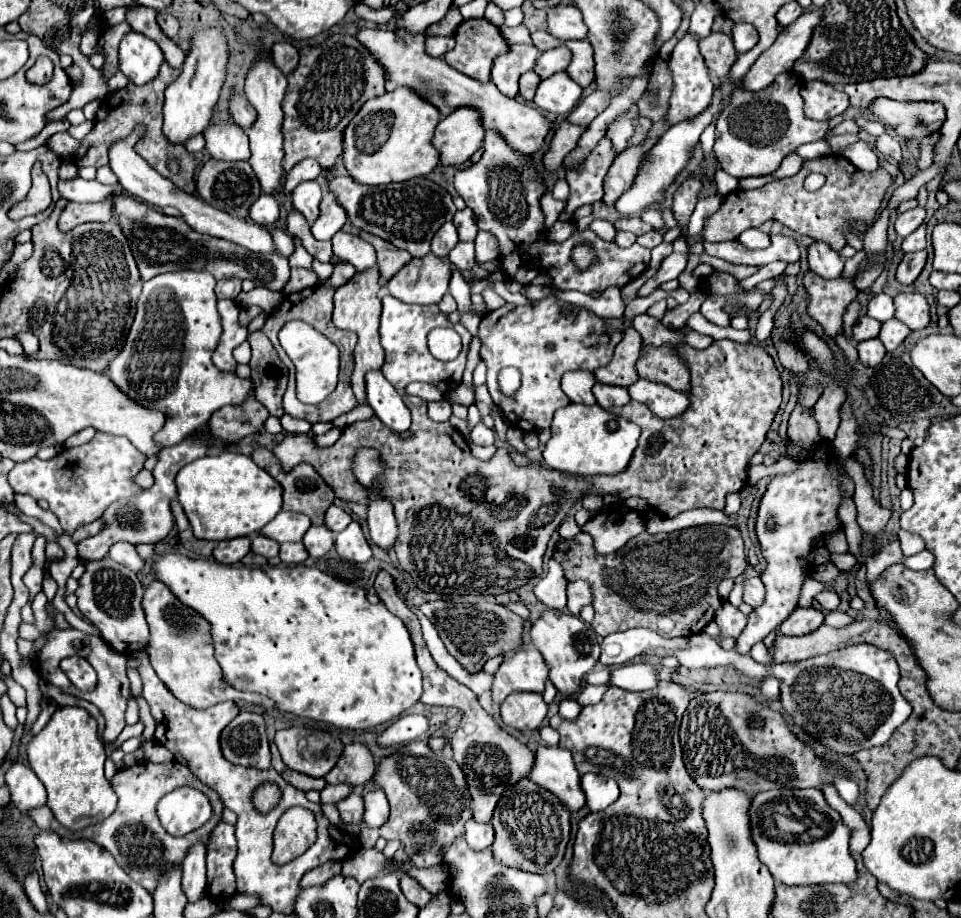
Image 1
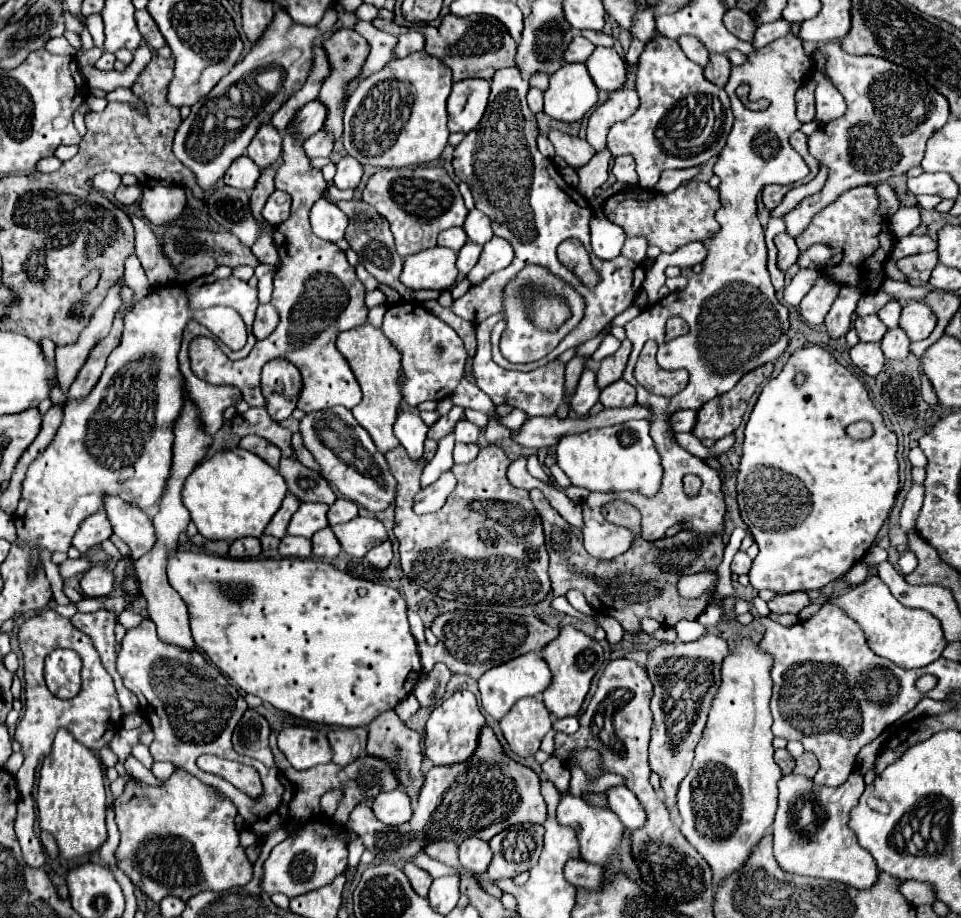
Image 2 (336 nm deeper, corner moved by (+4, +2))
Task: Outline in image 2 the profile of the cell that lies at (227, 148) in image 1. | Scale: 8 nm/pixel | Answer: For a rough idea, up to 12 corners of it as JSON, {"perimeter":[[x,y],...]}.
{"perimeter":[[244,154],[224,174],[234,188],[254,188],[260,168]]}

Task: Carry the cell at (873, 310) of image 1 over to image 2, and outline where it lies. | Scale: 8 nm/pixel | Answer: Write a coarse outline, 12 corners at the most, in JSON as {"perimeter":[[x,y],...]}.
{"perimeter":[[890,300],[878,316],[888,328],[898,326],[900,302]]}

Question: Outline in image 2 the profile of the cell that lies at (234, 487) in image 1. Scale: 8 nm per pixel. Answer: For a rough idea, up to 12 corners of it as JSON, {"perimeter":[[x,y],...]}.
{"perimeter":[[242,448],[186,478],[182,502],[204,538],[256,558],[286,482]]}

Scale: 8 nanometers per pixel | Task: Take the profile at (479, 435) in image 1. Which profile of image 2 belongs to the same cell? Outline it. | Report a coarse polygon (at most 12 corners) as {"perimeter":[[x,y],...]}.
{"perimeter":[[468,420],[456,424],[456,442],[478,442],[480,428]]}

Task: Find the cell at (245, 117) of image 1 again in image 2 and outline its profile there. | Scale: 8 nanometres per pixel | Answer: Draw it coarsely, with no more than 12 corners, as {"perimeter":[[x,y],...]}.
{"perimeter":[[262,124],[248,146],[260,166],[282,156],[282,134]]}

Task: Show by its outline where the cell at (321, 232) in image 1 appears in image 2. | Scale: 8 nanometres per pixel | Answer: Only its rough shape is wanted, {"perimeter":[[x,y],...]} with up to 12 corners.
{"perimeter":[[424,50],[360,80],[334,184],[448,142],[452,72]]}

